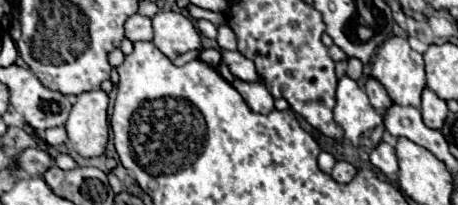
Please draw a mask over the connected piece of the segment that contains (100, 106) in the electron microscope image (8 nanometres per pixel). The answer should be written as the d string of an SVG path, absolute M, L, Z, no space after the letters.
M101 89L77 95L65 129L69 145L81 157L99 157L105 153L109 143L107 107L109 97Z

